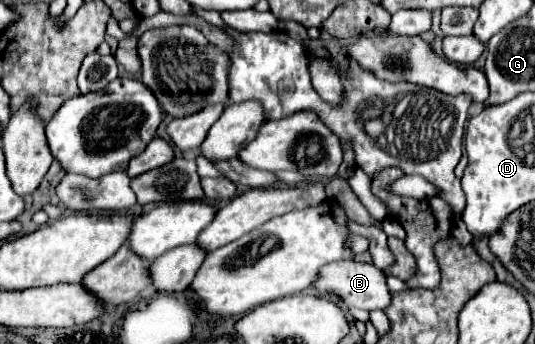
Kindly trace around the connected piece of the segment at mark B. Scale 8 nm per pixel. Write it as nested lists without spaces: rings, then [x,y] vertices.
[[[336,261],[330,265],[322,267],[322,273],[318,275],[318,281],[314,281],[314,289],[320,297],[338,297],[344,305],[348,307],[358,307],[358,309],[386,309],[390,303],[390,291],[386,287],[386,275],[376,269],[372,263],[364,261]]]

